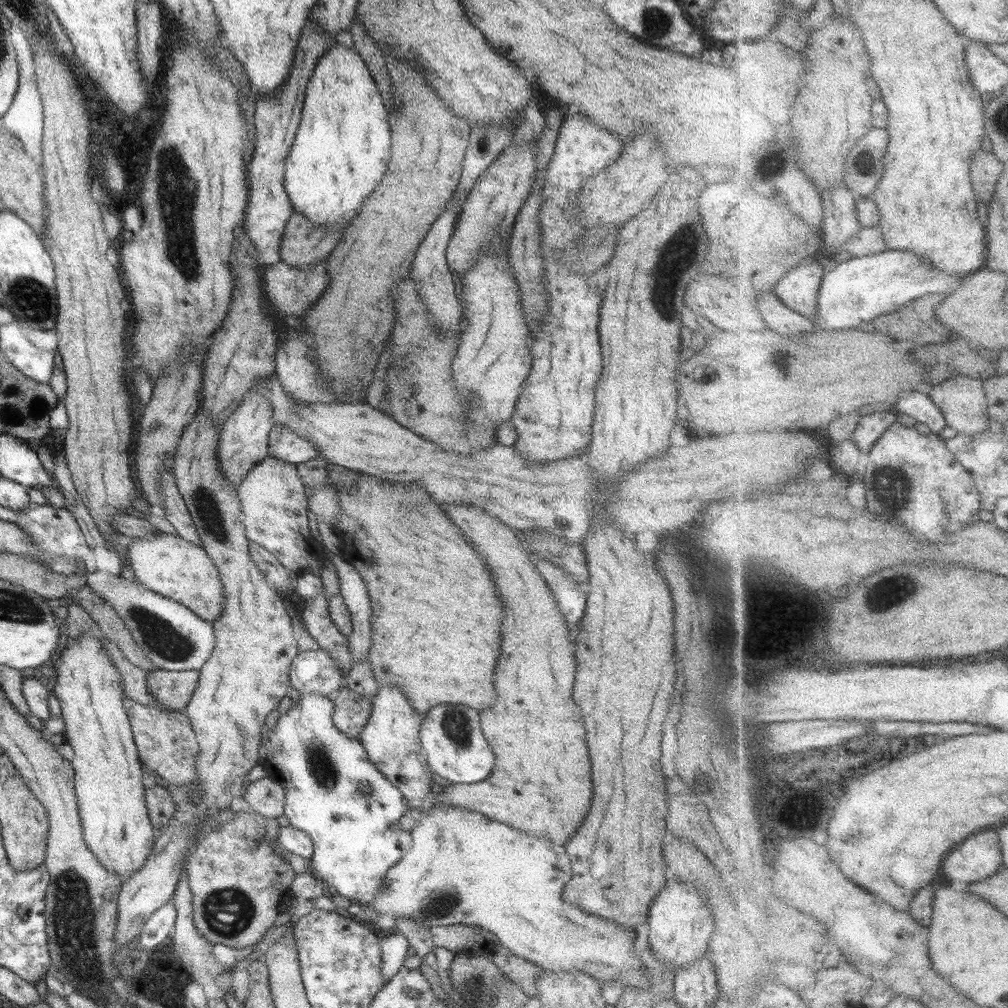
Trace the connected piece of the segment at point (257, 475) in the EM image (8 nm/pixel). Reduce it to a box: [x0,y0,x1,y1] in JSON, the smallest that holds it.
[237,456,326,575]

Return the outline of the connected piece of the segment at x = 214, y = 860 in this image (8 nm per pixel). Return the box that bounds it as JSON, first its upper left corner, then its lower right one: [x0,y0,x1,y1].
[185,809,297,948]

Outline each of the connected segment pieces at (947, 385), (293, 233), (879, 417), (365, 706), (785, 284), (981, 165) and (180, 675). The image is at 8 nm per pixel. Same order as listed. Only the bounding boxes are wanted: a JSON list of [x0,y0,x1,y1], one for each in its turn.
[[928,374,992,436],[279,212,342,269],[854,411,898,453],[332,688,372,738],[776,262,826,322],[972,150,1006,202],[146,669,199,711]]

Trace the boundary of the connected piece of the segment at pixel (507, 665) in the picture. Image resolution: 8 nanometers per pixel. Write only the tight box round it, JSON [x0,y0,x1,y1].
[436,503,594,846]

